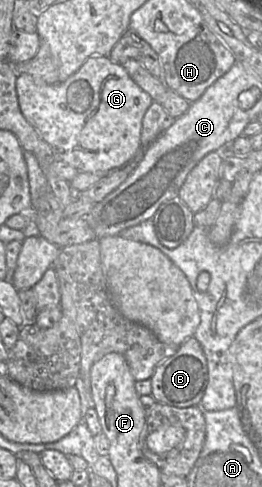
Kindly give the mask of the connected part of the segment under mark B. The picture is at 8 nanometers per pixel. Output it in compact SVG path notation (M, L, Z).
M194 337L186 339L171 357L155 369L151 380L151 395L156 403L185 408L198 406L208 384L208 366L202 346Z

